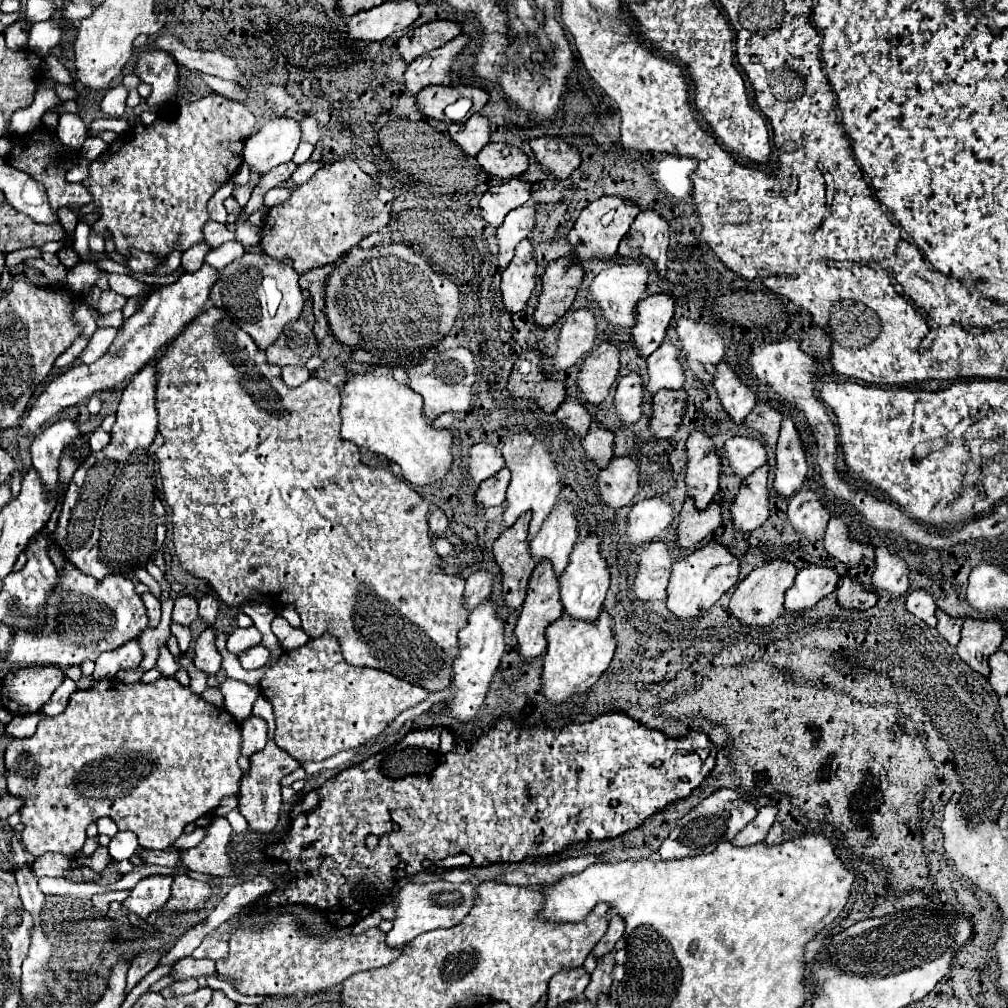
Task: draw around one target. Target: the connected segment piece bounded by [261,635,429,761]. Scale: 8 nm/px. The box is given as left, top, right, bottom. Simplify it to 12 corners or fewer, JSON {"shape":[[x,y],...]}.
{"shape":[[327,635],[261,693],[275,743],[323,761],[377,737],[427,689],[347,665]]}

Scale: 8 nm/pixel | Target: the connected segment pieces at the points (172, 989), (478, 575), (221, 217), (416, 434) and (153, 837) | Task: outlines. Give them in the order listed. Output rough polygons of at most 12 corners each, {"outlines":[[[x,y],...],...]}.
{"outlines":[[[195,979],[175,981],[161,991],[163,997],[187,995],[197,989]],[[475,571],[465,579],[463,603],[473,611],[489,597],[493,577]],[[231,183],[207,203],[211,220],[226,224],[228,213],[223,201],[231,197]],[[355,367],[341,437],[397,463],[413,485],[443,481],[451,433],[391,369]],[[103,679],[13,739],[23,845],[111,817],[143,849],[239,795],[239,727]]]}

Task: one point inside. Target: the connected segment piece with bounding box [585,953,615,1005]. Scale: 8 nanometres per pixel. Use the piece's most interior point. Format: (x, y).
(601, 979)

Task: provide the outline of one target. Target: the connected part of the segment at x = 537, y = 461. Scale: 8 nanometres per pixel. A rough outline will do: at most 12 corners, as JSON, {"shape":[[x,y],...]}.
{"shape":[[531,433],[505,441],[511,481],[503,527],[531,511],[537,535],[557,503],[559,471]]}

